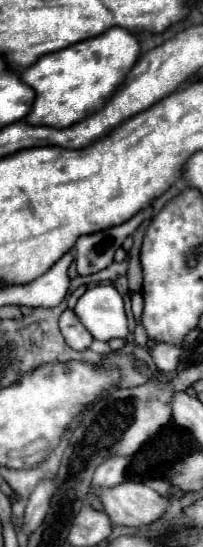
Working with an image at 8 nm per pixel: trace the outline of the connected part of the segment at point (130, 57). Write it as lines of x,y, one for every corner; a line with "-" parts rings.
112,27
98,37
80,41
62,51
42,55
20,75
20,79
36,91
36,99
24,121
36,127
48,125
64,129
92,115
124,81
126,73
138,59
138,51
140,45
136,35
122,27

